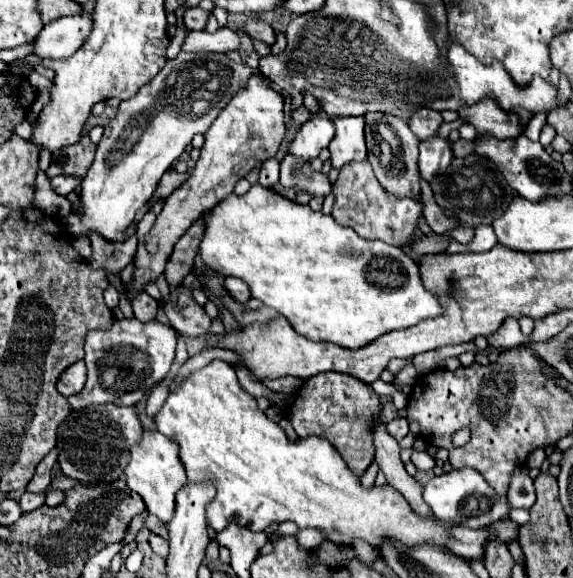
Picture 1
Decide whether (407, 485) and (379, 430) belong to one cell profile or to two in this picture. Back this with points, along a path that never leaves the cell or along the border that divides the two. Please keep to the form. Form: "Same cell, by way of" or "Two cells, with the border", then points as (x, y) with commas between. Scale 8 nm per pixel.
Same cell, by way of (392, 458)

